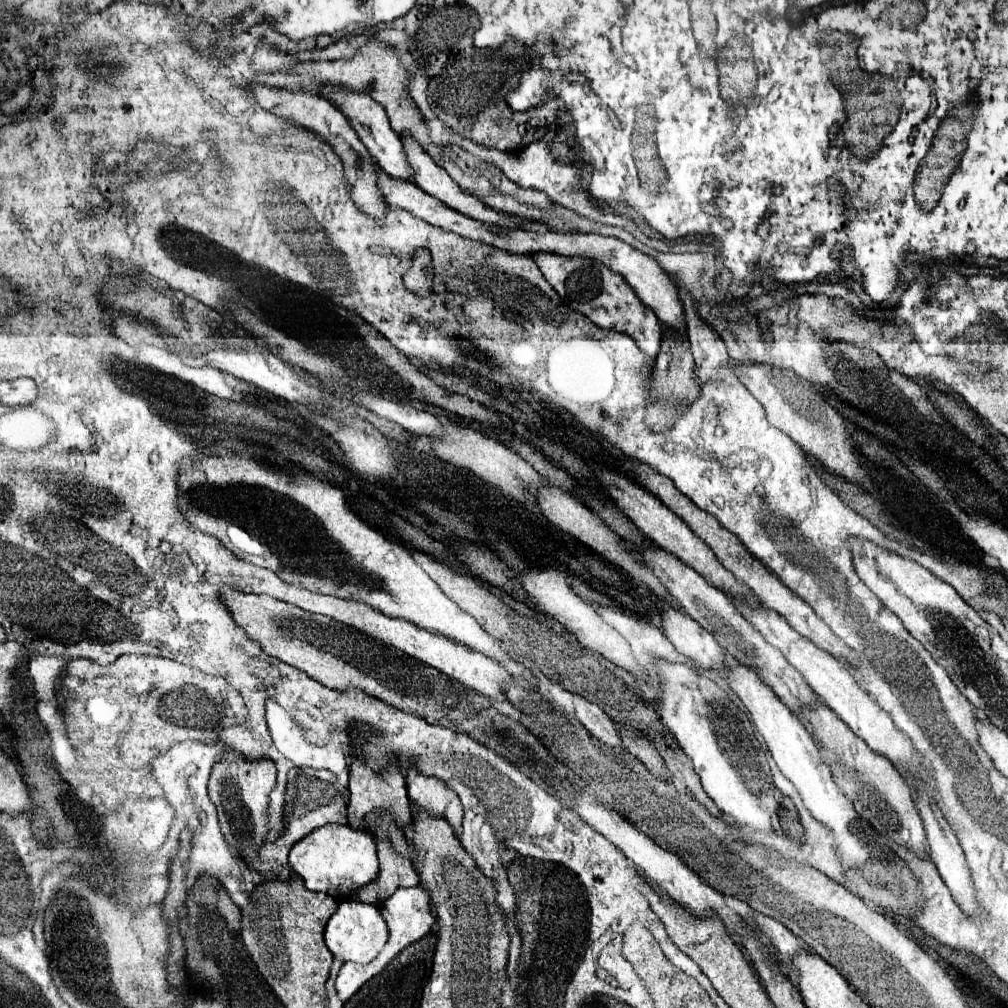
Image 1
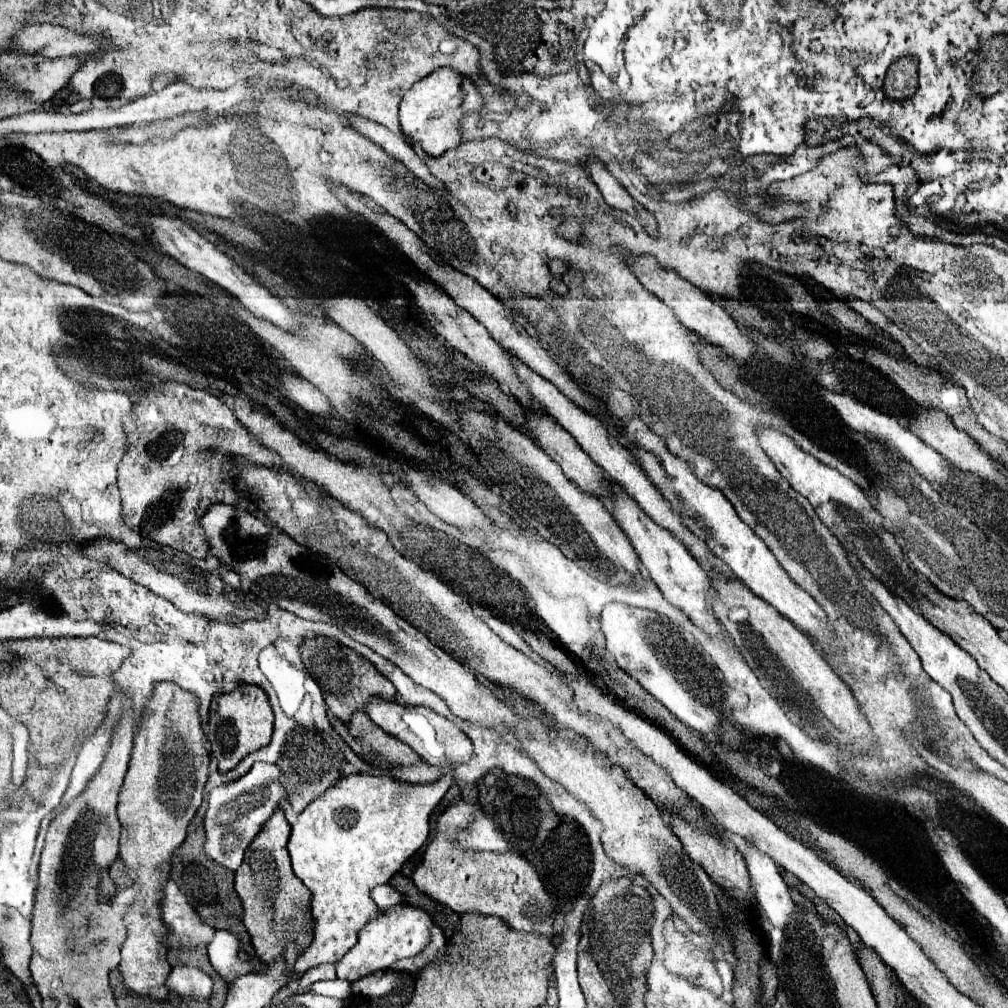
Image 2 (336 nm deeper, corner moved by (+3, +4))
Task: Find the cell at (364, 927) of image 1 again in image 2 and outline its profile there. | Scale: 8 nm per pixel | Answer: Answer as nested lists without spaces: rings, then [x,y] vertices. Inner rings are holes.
[[[396,904],[388,910],[380,910],[374,920],[370,920],[358,930],[358,942],[354,944],[354,948],[336,962],[336,974],[340,980],[354,982],[376,970],[388,970],[396,960],[416,956],[426,946],[428,940],[430,940],[430,916],[424,910],[412,908],[408,904],[406,906]]]

